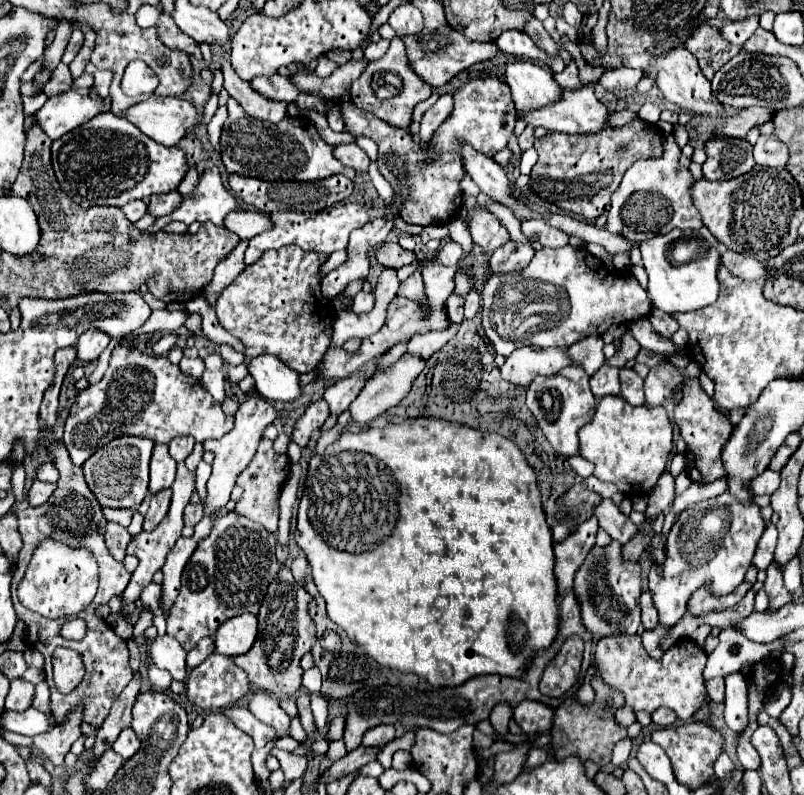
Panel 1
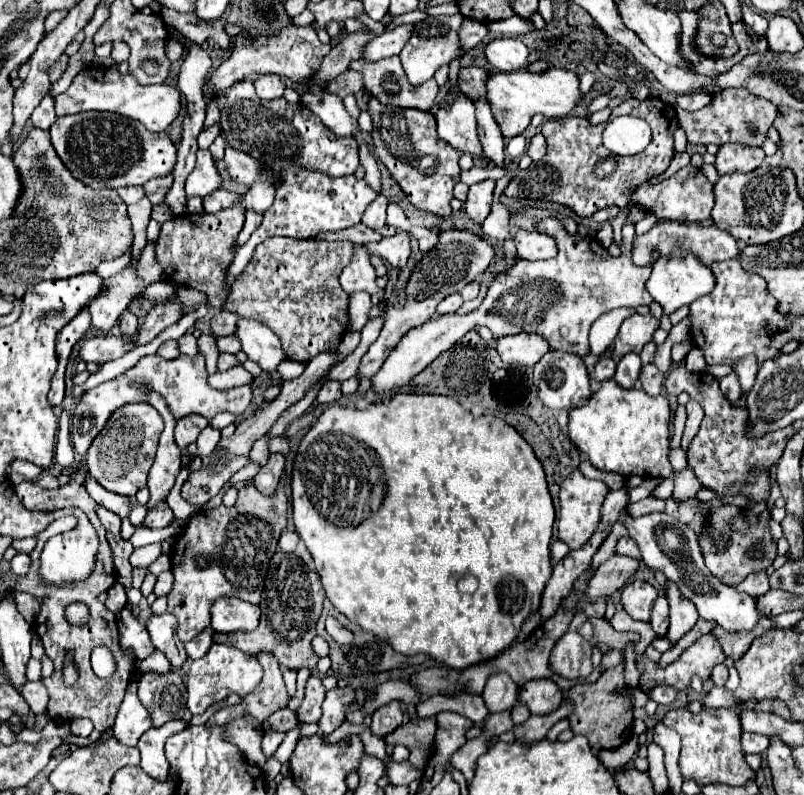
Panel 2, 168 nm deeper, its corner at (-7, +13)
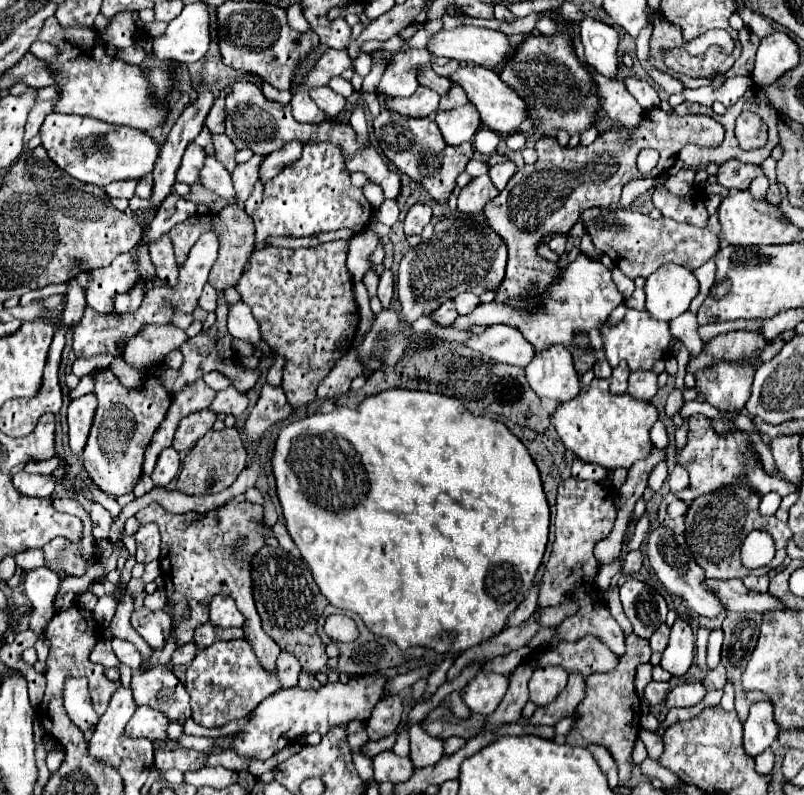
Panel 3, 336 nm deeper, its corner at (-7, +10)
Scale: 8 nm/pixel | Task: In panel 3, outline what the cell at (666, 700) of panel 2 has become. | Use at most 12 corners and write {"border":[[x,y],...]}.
{"border":[[649,682],[643,696],[651,706],[663,704],[669,682]]}

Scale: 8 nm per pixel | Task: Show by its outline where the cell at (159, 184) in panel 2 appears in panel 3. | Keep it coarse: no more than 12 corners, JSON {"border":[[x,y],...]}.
{"border":[[153,176],[139,180],[135,194],[149,198],[153,188]]}

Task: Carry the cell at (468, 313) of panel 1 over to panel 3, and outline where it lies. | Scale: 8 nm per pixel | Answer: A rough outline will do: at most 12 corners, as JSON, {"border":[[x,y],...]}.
{"border":[[471,292],[459,294],[455,302],[461,316],[477,308],[479,298]]}

